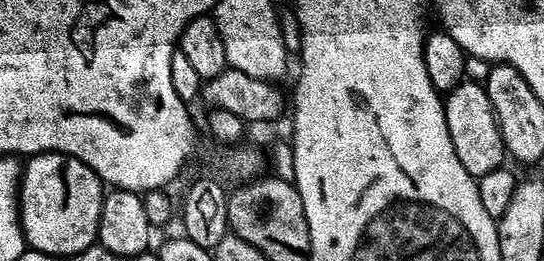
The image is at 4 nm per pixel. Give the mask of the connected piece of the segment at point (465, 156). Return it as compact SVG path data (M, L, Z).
M481 83L457 84L452 91L445 93L444 103L448 138L452 138L452 146L456 150L456 158L460 158L460 166L464 166L464 170L468 170L468 174L476 178L484 174L492 174L492 170L503 167L507 159L506 147L485 87Z

